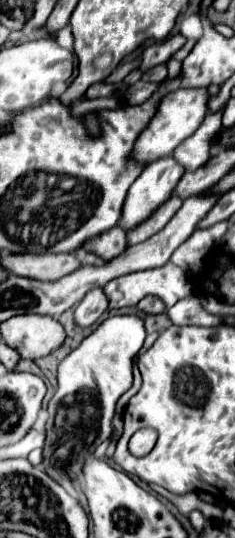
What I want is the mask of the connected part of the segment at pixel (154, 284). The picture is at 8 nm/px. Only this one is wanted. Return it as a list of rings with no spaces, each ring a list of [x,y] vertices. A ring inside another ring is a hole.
[[[168,261],[156,269],[136,271],[113,279],[104,286],[104,295],[110,301],[110,309],[134,307],[146,295],[160,297],[166,307],[172,307],[180,299],[190,297],[192,287],[188,287],[188,277],[184,271]]]

